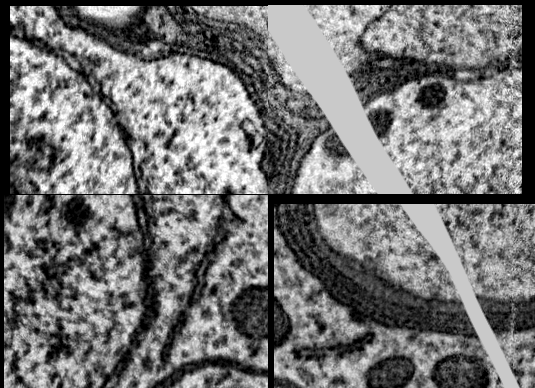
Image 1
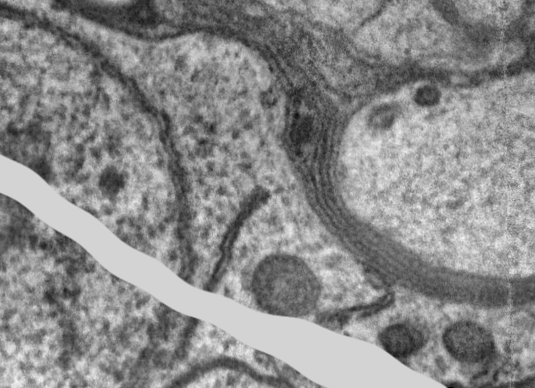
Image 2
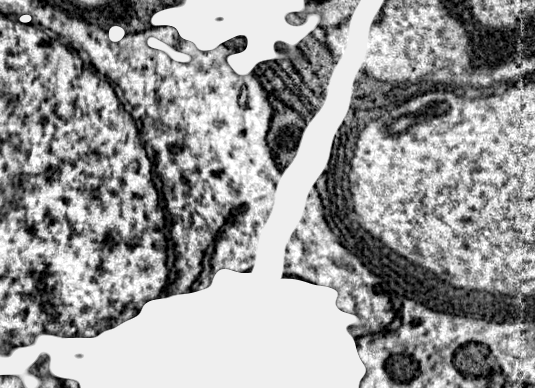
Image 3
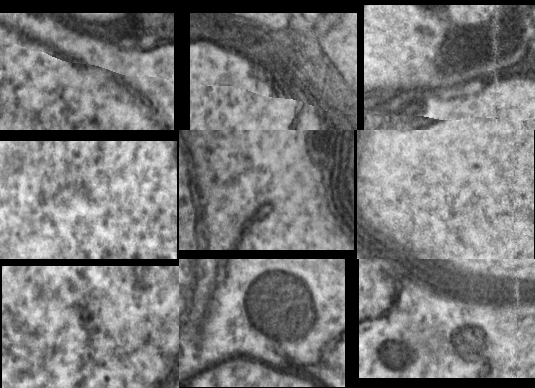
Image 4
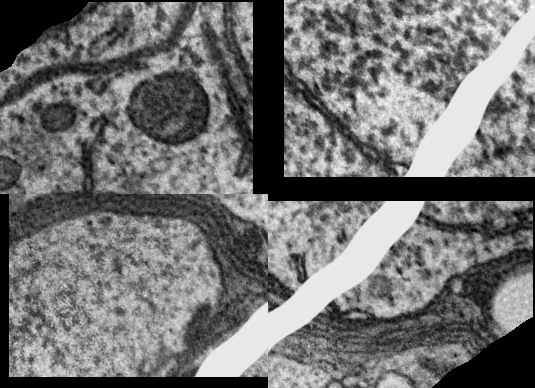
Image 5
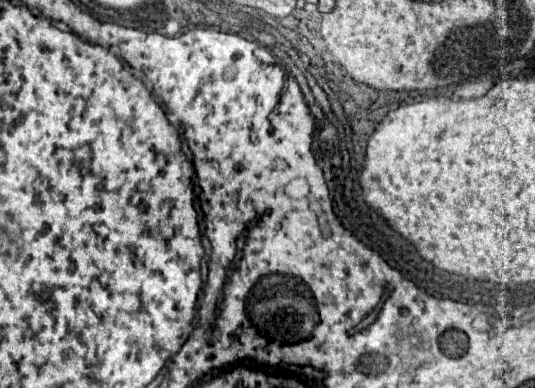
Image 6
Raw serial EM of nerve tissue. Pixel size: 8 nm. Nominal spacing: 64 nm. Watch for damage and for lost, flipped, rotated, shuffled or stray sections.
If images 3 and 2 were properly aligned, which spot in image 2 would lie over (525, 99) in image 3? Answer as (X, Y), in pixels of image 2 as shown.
(510, 89)

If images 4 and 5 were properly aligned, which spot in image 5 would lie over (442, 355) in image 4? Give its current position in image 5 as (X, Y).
(14, 145)

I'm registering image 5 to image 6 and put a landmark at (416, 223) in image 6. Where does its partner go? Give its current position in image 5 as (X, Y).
(128, 238)

